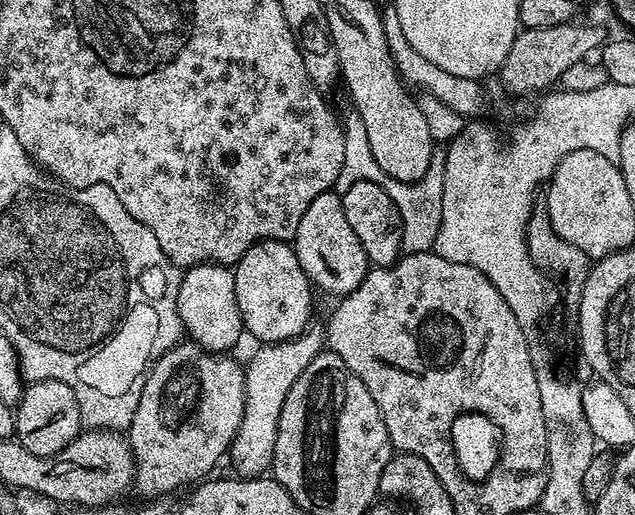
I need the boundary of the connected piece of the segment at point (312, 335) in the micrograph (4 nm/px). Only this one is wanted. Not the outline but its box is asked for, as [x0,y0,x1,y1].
[228,328,324,478]

